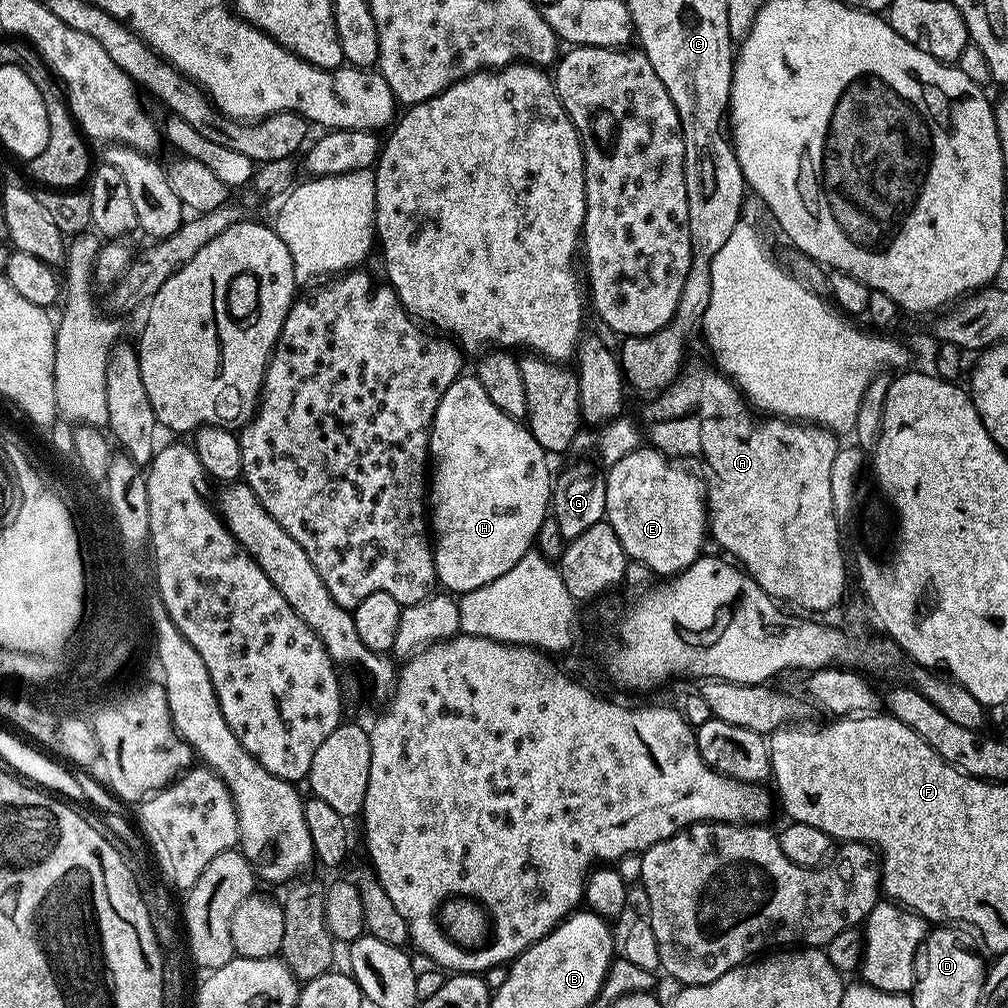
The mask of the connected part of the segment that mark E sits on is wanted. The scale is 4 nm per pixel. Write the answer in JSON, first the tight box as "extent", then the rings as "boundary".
{"extent":[603,446,708,578],"boundary":[[[641,446],[636,449],[635,452],[631,452],[630,454],[626,454],[626,458],[622,458],[622,462],[614,462],[610,467],[607,469],[608,476],[605,475],[603,477],[604,485],[606,486],[606,510],[604,511],[605,517],[606,517],[606,523],[611,526],[611,528],[614,530],[614,534],[618,534],[618,542],[622,542],[622,550],[627,554],[629,561],[636,561],[640,563],[644,567],[648,567],[650,572],[652,574],[655,574],[657,577],[658,575],[664,576],[660,578],[671,578],[676,575],[678,572],[685,572],[686,569],[688,569],[689,566],[691,566],[692,563],[694,563],[696,560],[700,559],[702,553],[705,551],[704,548],[704,536],[706,540],[706,533],[708,532],[708,514],[706,511],[706,492],[705,489],[702,487],[701,481],[699,479],[696,480],[694,477],[691,476],[690,473],[687,472],[684,468],[679,468],[679,463],[673,462],[669,457],[665,456],[663,453],[657,452],[655,448],[651,446]]]}

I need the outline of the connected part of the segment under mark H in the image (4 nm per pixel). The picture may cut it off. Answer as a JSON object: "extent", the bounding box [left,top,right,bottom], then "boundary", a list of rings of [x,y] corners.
{"extent":[428,374,554,594],"boundary":[[[472,374],[461,375],[460,379],[450,386],[450,390],[442,394],[442,402],[438,402],[438,410],[434,414],[432,432],[428,435],[428,454],[430,457],[430,532],[434,537],[436,579],[439,587],[452,594],[463,594],[470,590],[478,590],[478,586],[494,583],[498,578],[502,578],[502,574],[506,574],[506,570],[510,570],[510,566],[514,566],[530,551],[535,545],[536,535],[542,522],[549,519],[554,487],[554,476],[548,473],[549,457],[544,448],[538,446],[532,433],[521,421],[510,419],[506,414],[502,414],[502,410],[498,410],[498,406],[494,406],[494,402],[490,402],[486,390],[482,390],[482,382],[478,382]]]}

